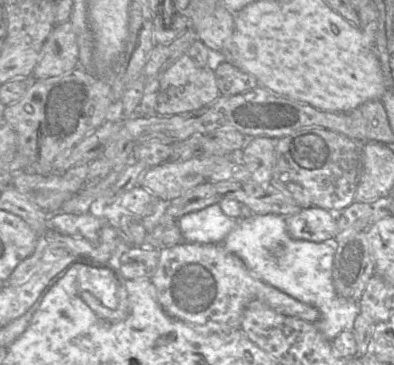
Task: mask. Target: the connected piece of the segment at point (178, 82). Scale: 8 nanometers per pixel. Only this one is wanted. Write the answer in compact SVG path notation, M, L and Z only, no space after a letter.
M187 53L179 57L159 77L160 90L156 102L156 114L160 116L177 115L199 110L220 96L213 65L198 66Z

